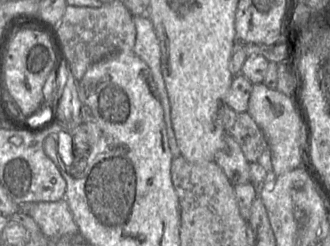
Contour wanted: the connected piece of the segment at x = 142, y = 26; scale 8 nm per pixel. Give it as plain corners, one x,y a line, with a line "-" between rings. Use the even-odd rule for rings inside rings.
133,16
136,27
134,53
150,68
158,98
164,110
164,131
174,157
181,156
171,122
171,105
161,71
161,48
152,22
147,16

